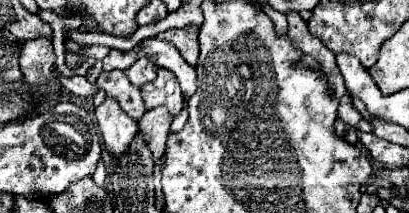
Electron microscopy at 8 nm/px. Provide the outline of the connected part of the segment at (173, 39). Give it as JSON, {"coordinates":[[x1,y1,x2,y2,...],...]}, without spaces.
{"coordinates":[[197,26,173,28,173,30,157,34,157,38,171,42,191,66,195,66,197,60,199,60,199,40,197,40,197,36,199,36,199,28]]}

